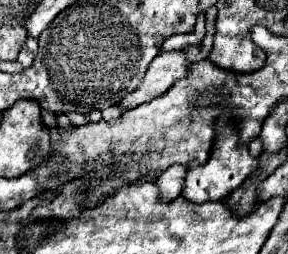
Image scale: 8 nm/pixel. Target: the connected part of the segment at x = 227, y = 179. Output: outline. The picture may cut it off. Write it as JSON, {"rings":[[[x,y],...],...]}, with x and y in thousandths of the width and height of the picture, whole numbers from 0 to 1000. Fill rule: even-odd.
{"rings":[[[778,457],[757,480],[750,504],[750,559],[729,630],[708,650],[684,634],[663,638],[646,654],[646,693],[639,693],[639,732],[632,732],[632,772],[667,787],[674,803],[701,803],[722,787],[778,787],[813,740],[826,740],[882,669],[896,661],[896,630],[868,614],[861,575],[826,559],[826,520],[813,504],[813,480]]]}

